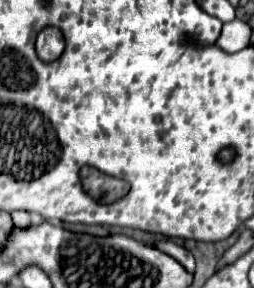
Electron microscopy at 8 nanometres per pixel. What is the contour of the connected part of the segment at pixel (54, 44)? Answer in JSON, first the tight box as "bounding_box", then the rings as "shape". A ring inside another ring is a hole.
{"bounding_box":[36,28,64,62],"shape":[[[44,28],[36,40],[36,52],[40,60],[54,62],[64,52],[64,36],[58,28]]]}

